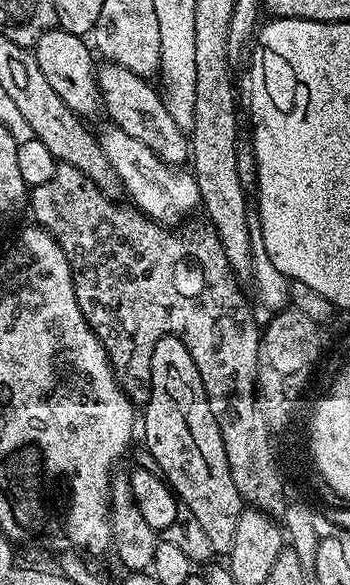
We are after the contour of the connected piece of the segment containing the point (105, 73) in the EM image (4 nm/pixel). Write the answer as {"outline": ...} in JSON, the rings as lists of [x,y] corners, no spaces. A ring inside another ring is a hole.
{"outline":[[[110,62],[98,65],[98,86],[102,96],[102,107],[111,115],[110,123],[125,131],[132,138],[145,142],[155,155],[172,166],[183,166],[189,160],[188,133],[173,122],[165,106],[160,89],[151,85],[152,81],[125,70]]]}

